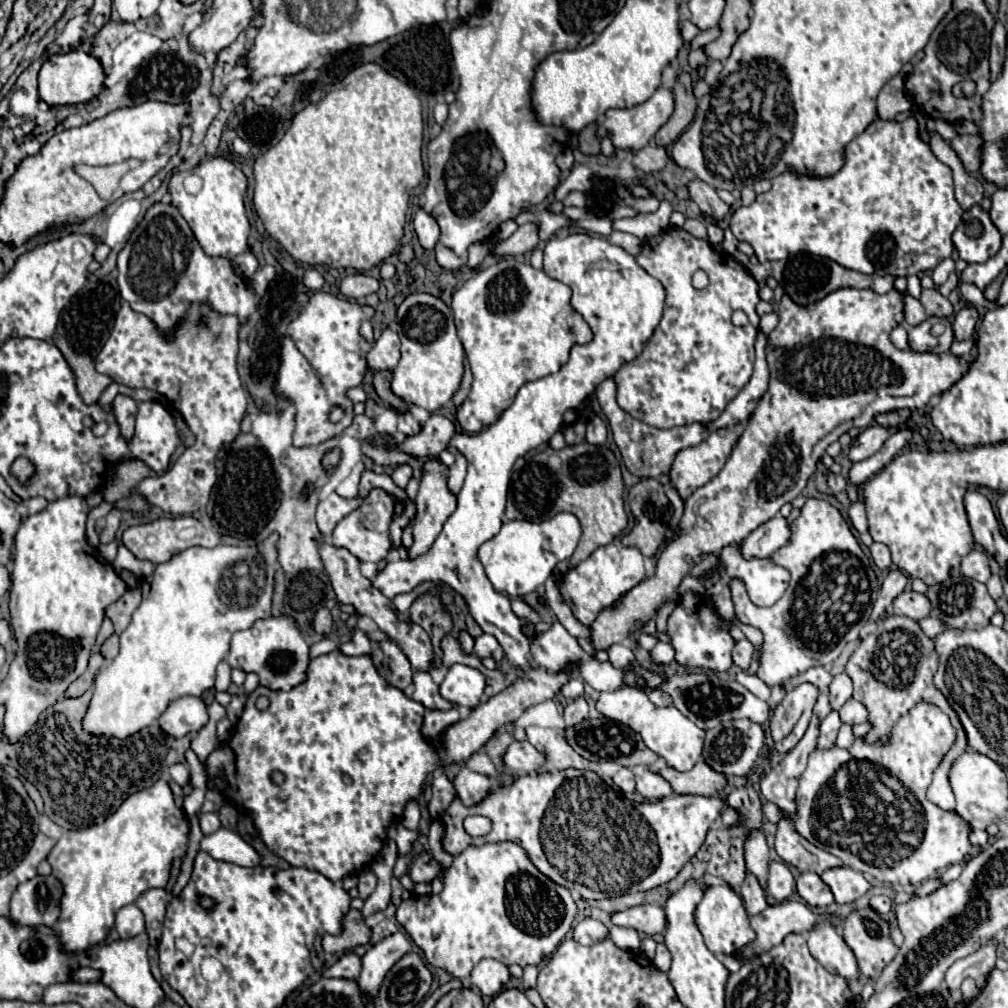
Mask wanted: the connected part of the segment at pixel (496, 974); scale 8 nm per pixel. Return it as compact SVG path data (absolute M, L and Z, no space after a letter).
M480 960L470 976L470 982L480 988L484 996L494 998L510 982L510 970L500 960Z

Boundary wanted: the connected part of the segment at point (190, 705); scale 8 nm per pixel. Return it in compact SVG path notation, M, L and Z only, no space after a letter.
M184 696L174 700L168 710L160 716L158 724L166 734L172 734L172 738L182 738L186 734L198 732L208 722L206 704L202 698Z

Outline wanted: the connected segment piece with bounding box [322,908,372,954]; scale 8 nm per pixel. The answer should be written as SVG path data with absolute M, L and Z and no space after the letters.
M350 908L350 912L344 918L344 932L340 936L324 936L322 948L324 952L330 952L330 954L344 954L356 946L368 944L370 936L372 936L372 930L366 926L360 910Z

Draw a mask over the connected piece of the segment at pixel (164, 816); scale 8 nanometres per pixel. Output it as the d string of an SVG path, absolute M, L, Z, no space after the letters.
M158 780L154 786L140 790L124 800L124 804L108 816L102 824L64 832L48 854L52 866L52 876L62 882L62 900L60 900L60 918L54 926L58 942L68 954L82 954L84 950L104 944L110 930L114 928L116 910L136 902L136 898L150 890L152 886L166 886L170 880L172 860L186 856L188 844L188 822L186 814L174 806L172 792L164 780Z

